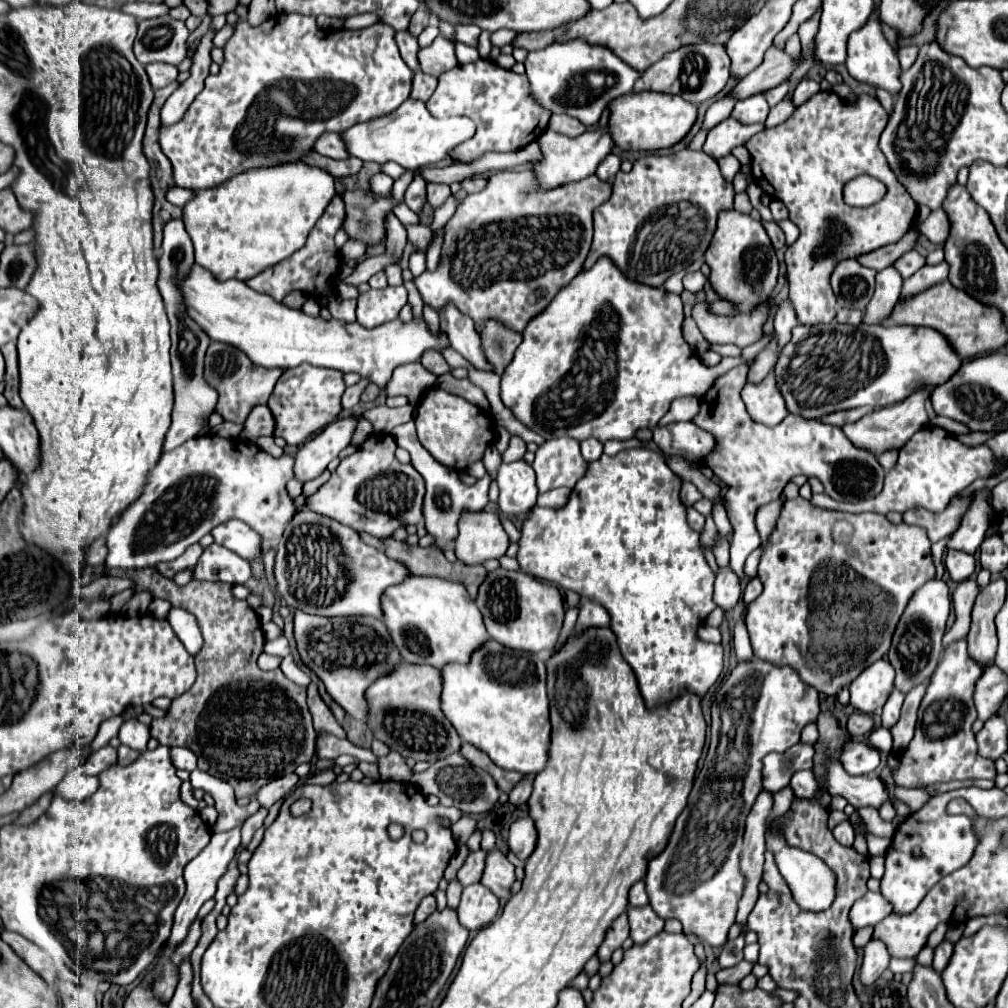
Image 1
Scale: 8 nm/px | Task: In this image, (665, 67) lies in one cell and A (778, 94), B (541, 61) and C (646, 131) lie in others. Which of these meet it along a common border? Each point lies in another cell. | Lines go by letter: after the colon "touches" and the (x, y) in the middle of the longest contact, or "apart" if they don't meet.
A: apart
B: touches (635, 81)
C: touches (666, 93)

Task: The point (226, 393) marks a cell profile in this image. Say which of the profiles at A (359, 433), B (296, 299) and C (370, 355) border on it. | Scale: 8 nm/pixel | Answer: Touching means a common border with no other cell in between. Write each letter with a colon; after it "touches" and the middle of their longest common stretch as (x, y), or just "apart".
A: apart
B: apart
C: touches (247, 355)

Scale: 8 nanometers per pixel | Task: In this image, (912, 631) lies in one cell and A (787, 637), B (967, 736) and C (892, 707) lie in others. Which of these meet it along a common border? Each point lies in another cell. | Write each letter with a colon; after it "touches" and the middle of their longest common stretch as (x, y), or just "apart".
A: touches (902, 614)
B: touches (937, 665)
C: touches (900, 691)

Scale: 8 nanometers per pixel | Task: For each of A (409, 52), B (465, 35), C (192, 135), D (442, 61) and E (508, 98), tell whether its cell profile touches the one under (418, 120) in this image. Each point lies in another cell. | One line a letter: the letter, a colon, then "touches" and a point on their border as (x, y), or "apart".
A: apart
B: apart
C: touches (375, 117)
D: apart
E: touches (449, 117)

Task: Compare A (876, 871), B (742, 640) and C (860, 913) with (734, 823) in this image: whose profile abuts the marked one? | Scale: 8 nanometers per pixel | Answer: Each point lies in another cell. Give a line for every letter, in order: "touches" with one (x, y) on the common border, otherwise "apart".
A: apart
B: touches (746, 661)
C: apart

